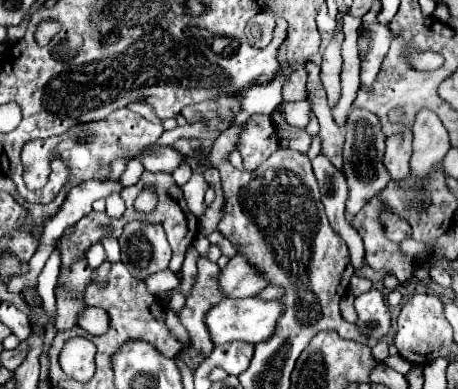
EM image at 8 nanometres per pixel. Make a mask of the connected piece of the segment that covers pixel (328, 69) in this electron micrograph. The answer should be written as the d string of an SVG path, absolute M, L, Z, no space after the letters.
M337 27L335 37L331 39L331 45L323 53L323 65L321 65L321 83L323 83L323 89L327 91L327 101L331 109L335 109L341 99L341 85L339 85L339 71L343 63L341 43L343 43L343 33Z

